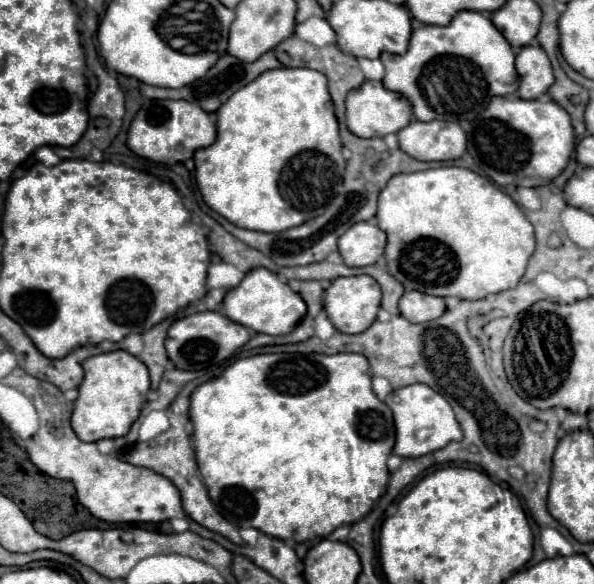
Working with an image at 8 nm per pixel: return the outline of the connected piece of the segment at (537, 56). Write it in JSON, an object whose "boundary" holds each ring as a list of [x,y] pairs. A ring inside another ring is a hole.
{"boundary":[[[528,44],[520,50],[516,56],[516,72],[520,76],[518,96],[524,100],[542,96],[554,84],[550,60],[546,52],[536,44]]]}

